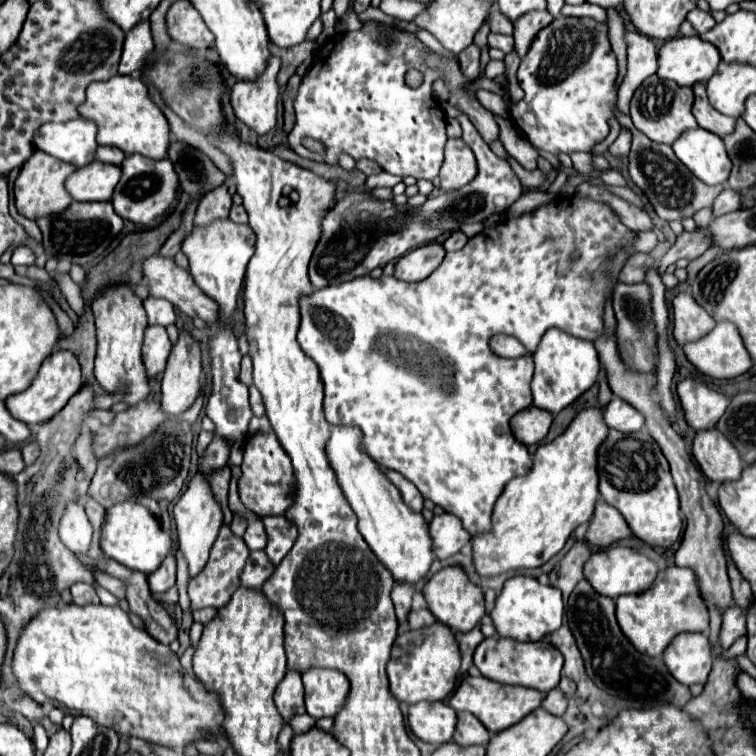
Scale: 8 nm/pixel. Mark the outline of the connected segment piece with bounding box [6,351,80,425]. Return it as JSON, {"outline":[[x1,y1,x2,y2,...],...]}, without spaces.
{"outline":[[54,351,50,357,44,359,32,385,26,391,10,395,6,399,6,409,10,411,10,415,14,419,18,419,26,425,42,423,42,421,52,419,78,389,80,389,80,365,78,365,76,357,70,351]]}

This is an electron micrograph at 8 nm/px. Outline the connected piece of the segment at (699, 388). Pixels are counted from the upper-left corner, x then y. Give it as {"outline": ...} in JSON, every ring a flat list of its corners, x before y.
{"outline":[[684,379,676,385,676,393,686,423,696,431,712,429,728,407,728,399,722,393,708,389,700,381]]}

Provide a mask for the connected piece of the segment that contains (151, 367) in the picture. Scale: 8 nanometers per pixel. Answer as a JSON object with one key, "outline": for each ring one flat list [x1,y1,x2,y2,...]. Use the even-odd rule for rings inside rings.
{"outline":[[150,325,146,329,144,345,142,345,142,359,144,359,148,379,152,379,164,371,170,349,172,349,172,343,168,339,166,329,160,325]]}

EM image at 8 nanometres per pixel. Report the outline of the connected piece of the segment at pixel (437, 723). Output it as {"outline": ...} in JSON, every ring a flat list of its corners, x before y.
{"outline":[[444,701,414,703,408,709,408,727,418,739,440,745,452,739,456,711]]}

